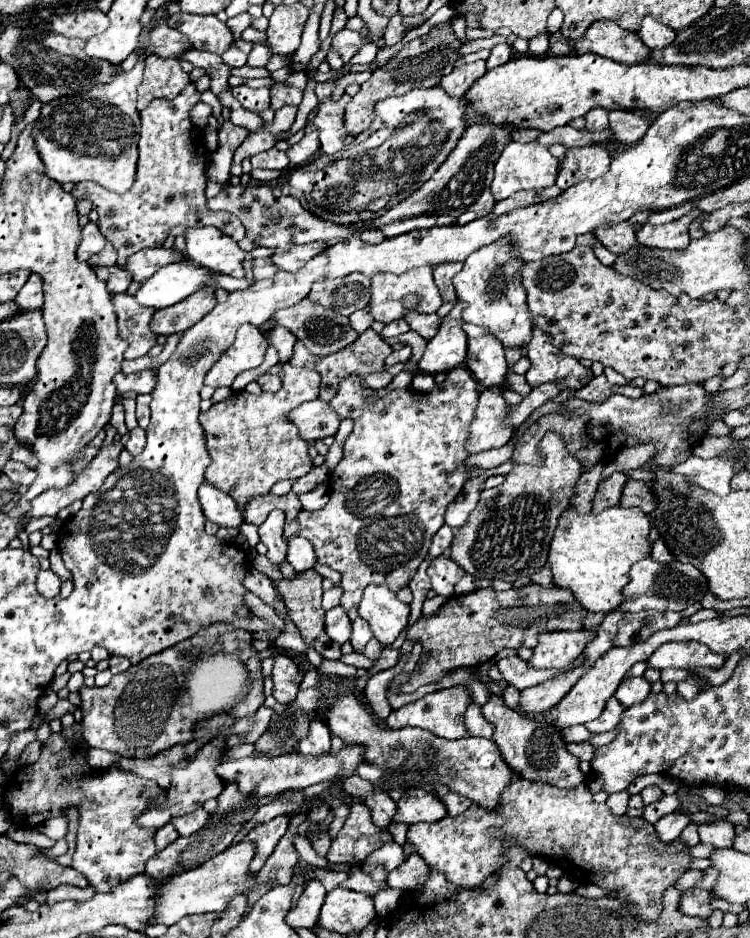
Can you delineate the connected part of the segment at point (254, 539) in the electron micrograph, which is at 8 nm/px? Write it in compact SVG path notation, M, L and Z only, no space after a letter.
M243 522L239 527L239 531L245 536L251 548L254 548L260 541L257 526L253 524Z

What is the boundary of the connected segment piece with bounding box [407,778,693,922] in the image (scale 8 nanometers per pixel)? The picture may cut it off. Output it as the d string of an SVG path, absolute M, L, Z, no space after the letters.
M525 778L505 788L499 808L487 812L473 804L455 818L447 816L435 824L411 824L407 840L433 870L443 872L451 884L463 888L477 888L497 872L505 864L505 852L509 848L529 848L529 856L546 856L550 863L562 866L579 882L605 888L609 898L627 904L629 910L645 922L657 920L663 910L663 892L691 868L693 860L687 852L689 846L681 838L665 844L645 818L613 816L607 804L593 800L585 784L573 790L561 790Z

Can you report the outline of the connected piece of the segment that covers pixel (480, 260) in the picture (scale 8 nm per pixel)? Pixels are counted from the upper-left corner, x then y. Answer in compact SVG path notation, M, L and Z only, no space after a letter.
M501 238L497 244L483 246L477 252L473 252L465 260L463 270L459 274L455 274L455 278L453 278L457 298L469 304L467 310L463 312L463 322L485 326L489 330L489 334L493 334L505 348L515 348L515 350L523 350L525 344L529 344L529 336L531 336L531 312L527 308L525 288L521 286L521 268L523 268L523 264L525 262L521 258L517 258L515 248L509 244L509 238Z

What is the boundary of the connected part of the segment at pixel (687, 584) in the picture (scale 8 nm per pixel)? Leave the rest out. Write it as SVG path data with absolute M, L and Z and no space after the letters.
M645 558L637 564L633 564L631 572L631 582L625 586L625 602L619 606L621 612L641 612L641 610L675 610L683 612L687 606L701 602L701 598L709 592L709 582L705 576L693 568L693 564L681 564L681 562L671 562L671 564L659 564L651 558Z

